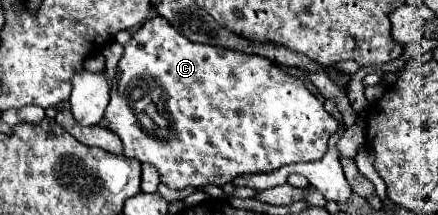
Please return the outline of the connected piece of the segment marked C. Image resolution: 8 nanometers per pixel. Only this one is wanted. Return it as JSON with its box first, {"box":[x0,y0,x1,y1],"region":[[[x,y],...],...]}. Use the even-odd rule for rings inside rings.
{"box":[105,17,337,189],"region":[[[153,17],[153,19],[145,21],[137,29],[137,33],[125,43],[125,51],[119,59],[117,75],[115,75],[113,89],[111,89],[111,101],[105,109],[105,119],[109,123],[109,129],[119,135],[121,143],[123,143],[123,155],[135,157],[141,163],[153,165],[161,175],[161,183],[171,189],[185,189],[189,185],[193,185],[193,187],[203,187],[203,185],[223,187],[225,183],[231,183],[235,177],[245,175],[245,173],[271,173],[283,165],[291,165],[291,163],[299,163],[299,161],[317,161],[325,155],[327,141],[337,131],[337,121],[323,109],[323,103],[305,87],[303,79],[289,75],[287,71],[277,67],[273,61],[259,57],[259,55],[245,55],[245,53],[231,51],[231,49],[193,43],[193,41],[185,39],[177,29],[173,29],[163,17]]]}

